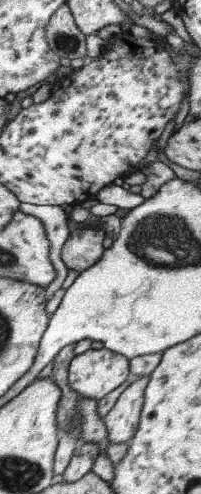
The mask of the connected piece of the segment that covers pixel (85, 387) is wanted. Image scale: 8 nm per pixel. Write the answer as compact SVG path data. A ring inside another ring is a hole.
M101 347L73 357L68 374L69 386L81 397L101 399L131 378L130 359Z

